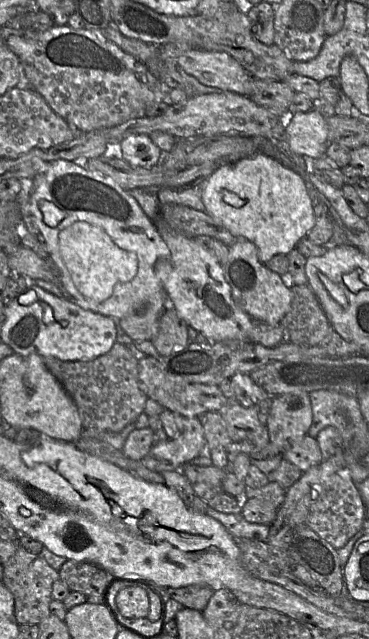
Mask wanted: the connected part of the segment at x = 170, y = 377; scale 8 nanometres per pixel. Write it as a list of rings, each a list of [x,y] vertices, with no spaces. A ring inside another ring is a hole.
[[[147,355],[138,361],[138,374],[140,388],[149,399],[185,418],[202,417],[209,411],[219,412],[230,401],[219,386],[188,382],[170,373],[160,360],[152,356]]]

